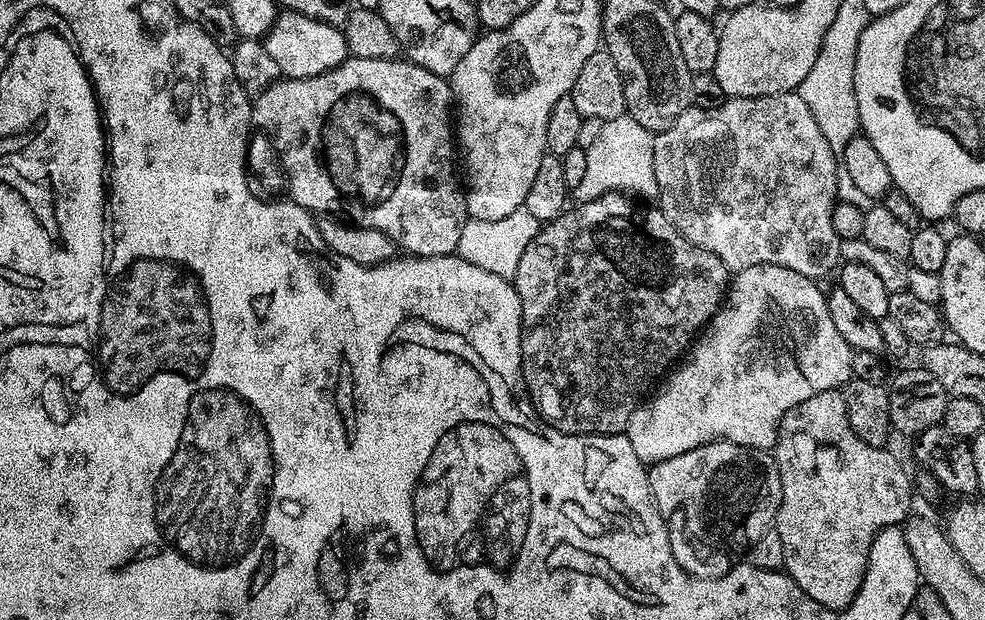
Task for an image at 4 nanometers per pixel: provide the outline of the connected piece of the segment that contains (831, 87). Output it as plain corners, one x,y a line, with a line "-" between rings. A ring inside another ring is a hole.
841,18
830,22
830,30
826,30
826,38
822,38
822,50
818,50
818,58
814,58
810,74
802,78
798,89
802,102
806,102
806,106
810,106
810,114
814,114
814,122
818,122
818,130
822,130
826,142
830,142
838,154
843,153
844,148
860,132
858,98
854,90
854,62
858,42
867,25
868,20
864,18

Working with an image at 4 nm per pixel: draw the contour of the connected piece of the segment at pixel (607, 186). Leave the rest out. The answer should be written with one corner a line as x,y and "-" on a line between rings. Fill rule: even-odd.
627,114
604,121
598,138
586,150
586,174
575,188
574,196
577,201
593,200
607,192
631,194
644,202
658,197
658,182
654,178
654,134

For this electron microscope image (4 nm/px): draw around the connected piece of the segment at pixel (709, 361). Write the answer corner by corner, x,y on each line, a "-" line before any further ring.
773,264
746,266
746,270
735,273
720,309
697,335
687,355
671,369
660,393
653,400
645,399
630,414
626,435
630,446
634,446
634,454
651,466
715,440
772,450
782,418
791,408
806,402
806,398
814,398
814,394
822,394
822,390
843,389
853,379
854,350
838,334
830,318
828,297
816,284
819,283
811,276
794,274
786,266

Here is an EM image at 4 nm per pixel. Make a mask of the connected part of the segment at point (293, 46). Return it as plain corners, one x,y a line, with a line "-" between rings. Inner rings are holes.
281,11
270,26
268,35
263,37
263,42
270,58
278,62
281,77
290,80
314,78
314,74
322,74
349,57
346,38
337,25
318,22
297,12

